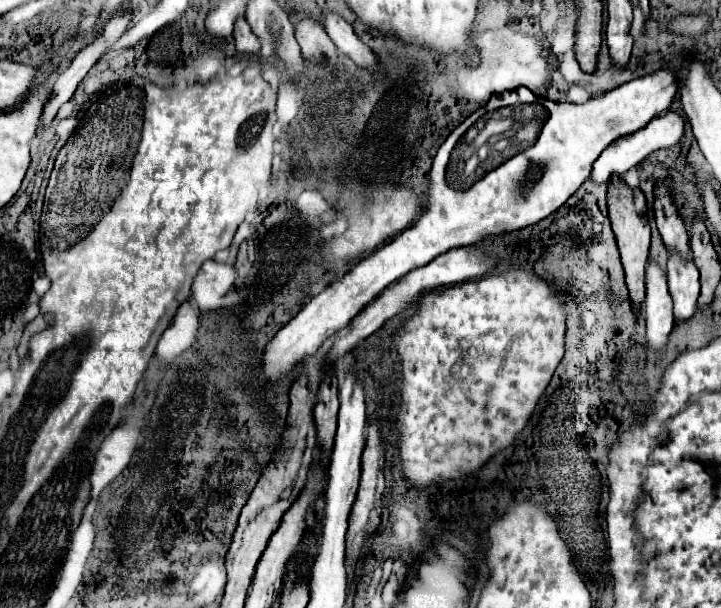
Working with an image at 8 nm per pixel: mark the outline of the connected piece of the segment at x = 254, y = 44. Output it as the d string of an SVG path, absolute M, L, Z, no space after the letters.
M238 18L234 24L234 40L236 40L236 50L240 54L258 54L260 52L258 36L252 32L250 24L244 18Z

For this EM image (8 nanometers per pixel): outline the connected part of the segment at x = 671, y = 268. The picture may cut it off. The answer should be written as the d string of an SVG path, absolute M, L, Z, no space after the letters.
M672 254L668 260L668 290L674 300L674 318L688 320L696 312L696 300L700 294L698 270L692 260L680 260Z

